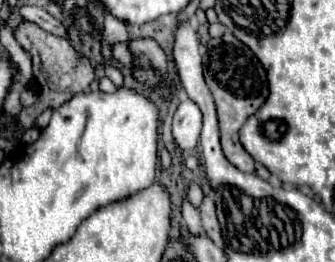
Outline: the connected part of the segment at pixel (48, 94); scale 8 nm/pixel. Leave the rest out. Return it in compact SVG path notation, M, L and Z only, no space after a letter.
M24 22L24 24L18 28L16 40L18 40L18 44L32 56L34 76L36 76L38 82L42 84L42 94L38 96L36 104L30 106L30 108L24 108L24 110L20 112L20 116L18 116L18 136L16 136L16 142L20 142L22 134L36 124L36 118L38 118L46 108L58 108L58 106L62 106L66 100L70 100L72 94L84 92L84 90L90 86L90 82L94 80L94 68L90 66L88 58L82 56L82 54L78 54L68 40L58 38L58 36L52 36L52 34L44 32L42 28L30 24L30 22Z

